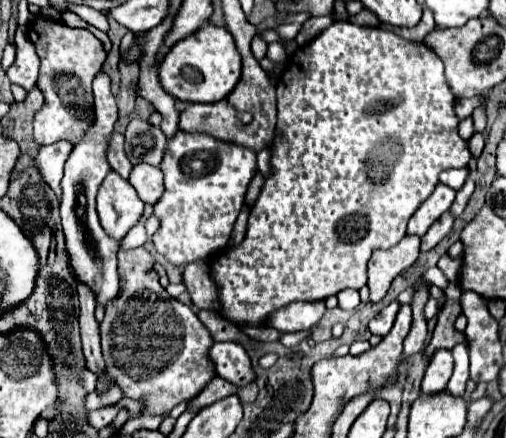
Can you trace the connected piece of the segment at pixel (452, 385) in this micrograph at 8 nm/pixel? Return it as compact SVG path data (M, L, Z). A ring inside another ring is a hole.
M456 345L452 349L452 355L454 355L454 373L452 373L446 389L452 395L464 395L464 387L468 381L468 347Z

